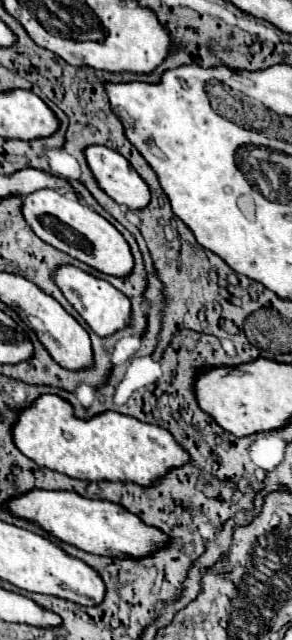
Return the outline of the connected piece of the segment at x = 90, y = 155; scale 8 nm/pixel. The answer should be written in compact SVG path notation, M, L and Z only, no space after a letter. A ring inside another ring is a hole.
M89 145L85 159L97 185L113 201L129 209L143 209L149 203L149 187L123 155L105 145Z

